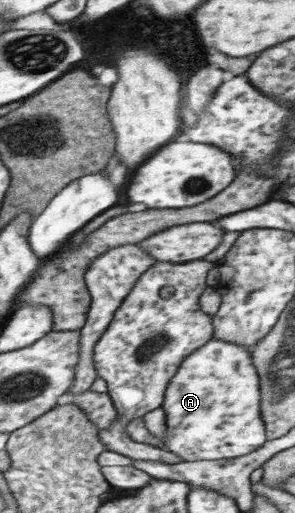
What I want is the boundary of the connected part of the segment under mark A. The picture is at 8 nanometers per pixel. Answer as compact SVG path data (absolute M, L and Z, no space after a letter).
M210 337L206 345L198 348L181 361L165 389L160 405L164 411L165 433L162 439L168 452L176 454L182 462L218 460L246 456L263 447L266 434L260 412L260 377L253 365L251 349L226 343Z

